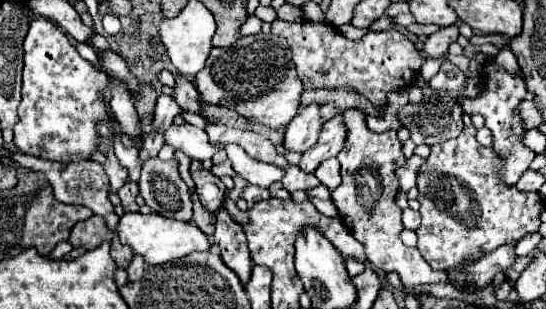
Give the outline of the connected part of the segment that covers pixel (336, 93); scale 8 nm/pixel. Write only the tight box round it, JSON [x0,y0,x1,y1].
[301,88,385,122]

